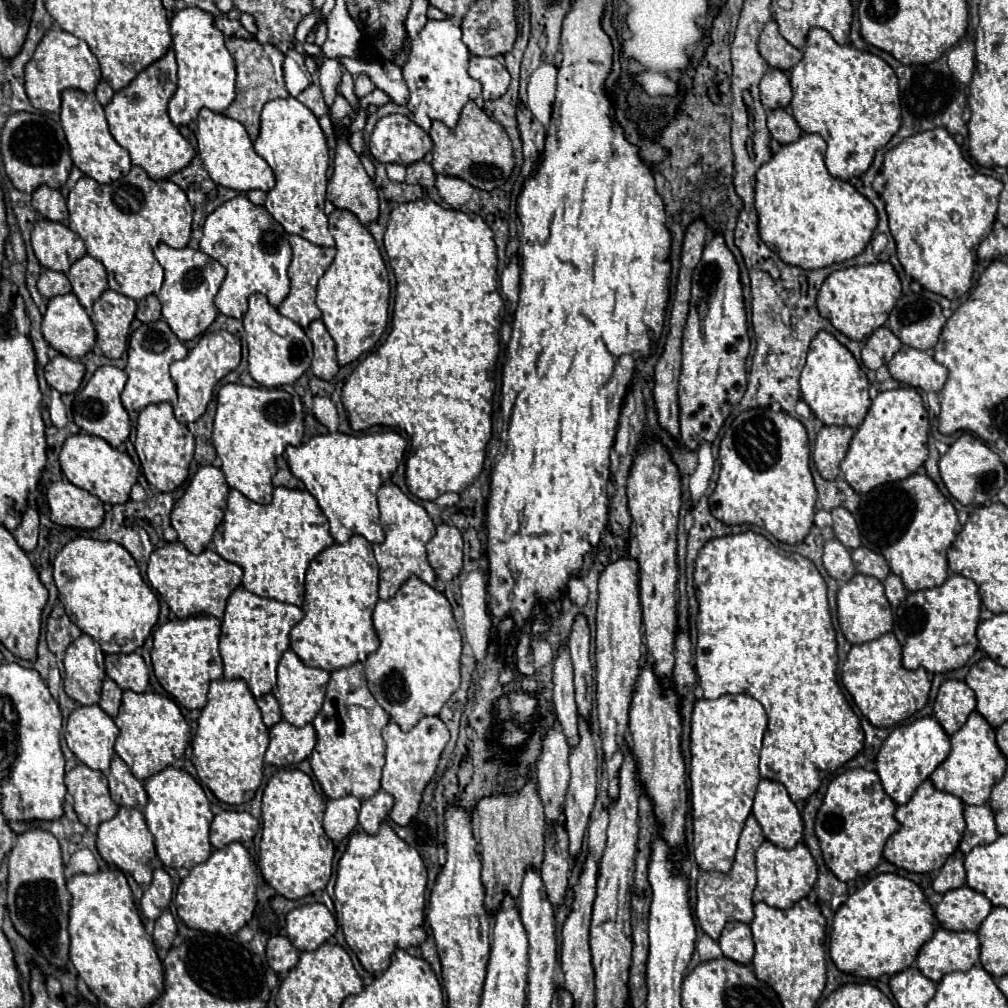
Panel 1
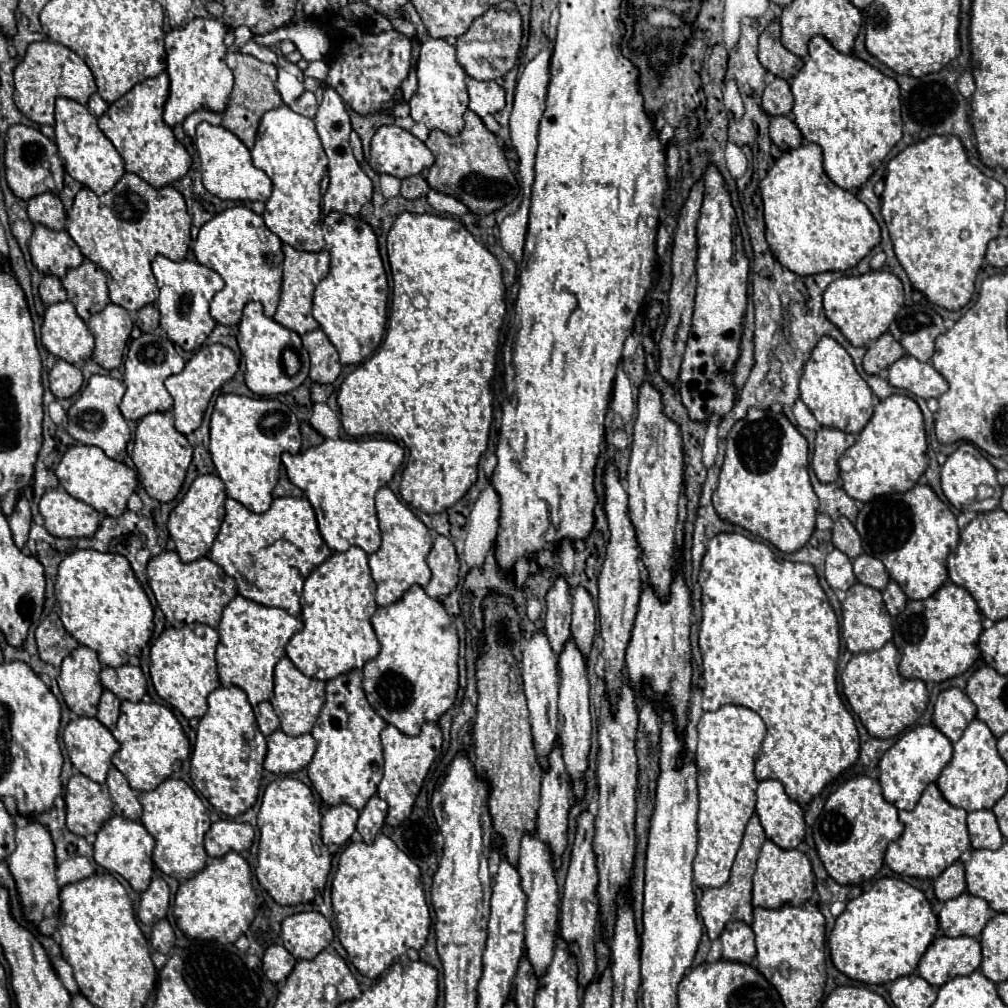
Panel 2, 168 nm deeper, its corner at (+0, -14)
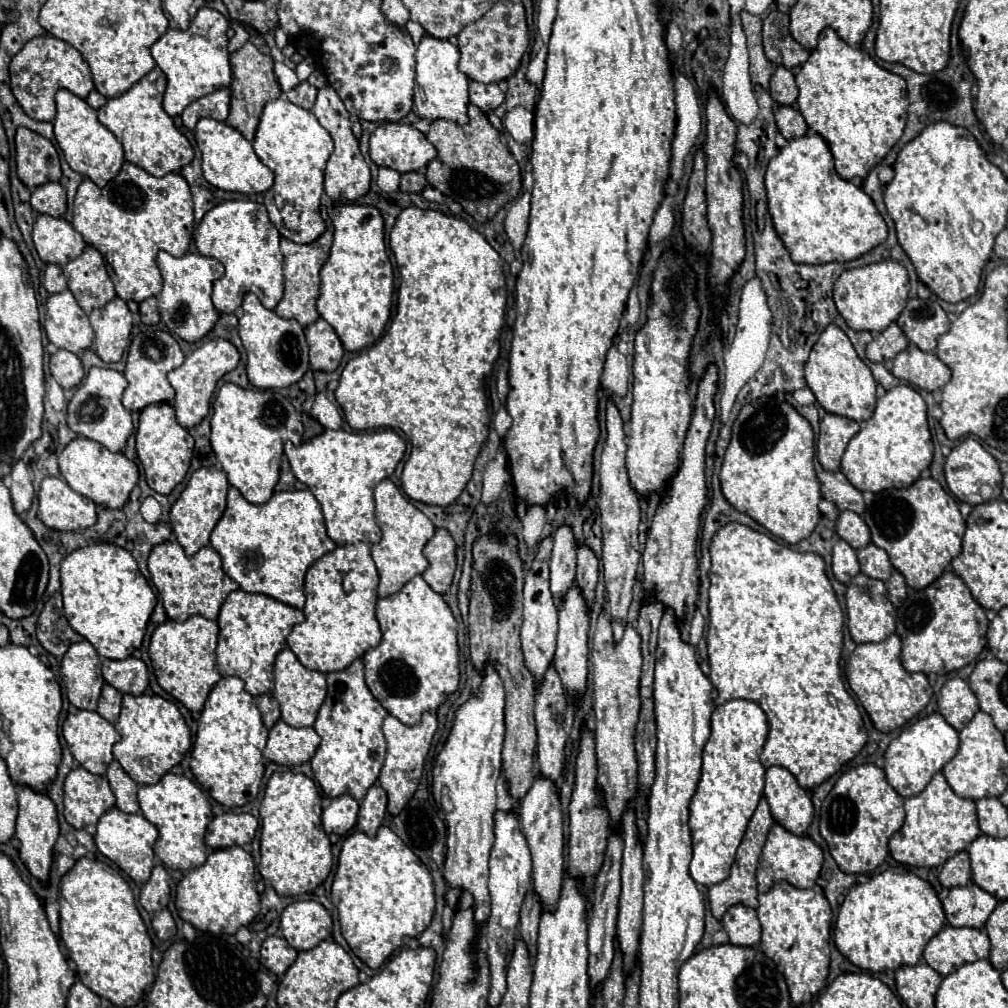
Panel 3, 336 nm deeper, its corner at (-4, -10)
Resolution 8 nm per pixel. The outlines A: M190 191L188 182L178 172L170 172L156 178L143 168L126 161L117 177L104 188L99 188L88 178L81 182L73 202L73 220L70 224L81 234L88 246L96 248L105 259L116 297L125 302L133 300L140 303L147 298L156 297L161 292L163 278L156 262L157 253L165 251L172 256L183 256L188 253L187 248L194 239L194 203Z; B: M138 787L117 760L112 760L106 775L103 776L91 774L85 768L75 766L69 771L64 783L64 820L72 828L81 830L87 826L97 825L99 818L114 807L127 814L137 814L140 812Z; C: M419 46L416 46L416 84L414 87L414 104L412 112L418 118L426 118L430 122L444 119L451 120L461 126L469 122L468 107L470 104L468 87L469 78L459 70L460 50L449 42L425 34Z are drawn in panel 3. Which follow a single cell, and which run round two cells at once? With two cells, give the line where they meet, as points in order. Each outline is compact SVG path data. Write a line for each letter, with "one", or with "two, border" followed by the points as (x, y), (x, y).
A: one
B: two, border (106, 775), (105, 777), (114, 796), (116, 806)
C: one

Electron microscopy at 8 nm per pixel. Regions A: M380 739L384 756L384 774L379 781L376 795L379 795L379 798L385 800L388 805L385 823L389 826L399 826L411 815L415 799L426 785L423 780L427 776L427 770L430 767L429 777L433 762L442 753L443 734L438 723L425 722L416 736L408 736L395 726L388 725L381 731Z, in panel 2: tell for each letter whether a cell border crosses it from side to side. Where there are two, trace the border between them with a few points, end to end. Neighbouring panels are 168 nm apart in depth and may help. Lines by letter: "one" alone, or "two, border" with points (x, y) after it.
A: one

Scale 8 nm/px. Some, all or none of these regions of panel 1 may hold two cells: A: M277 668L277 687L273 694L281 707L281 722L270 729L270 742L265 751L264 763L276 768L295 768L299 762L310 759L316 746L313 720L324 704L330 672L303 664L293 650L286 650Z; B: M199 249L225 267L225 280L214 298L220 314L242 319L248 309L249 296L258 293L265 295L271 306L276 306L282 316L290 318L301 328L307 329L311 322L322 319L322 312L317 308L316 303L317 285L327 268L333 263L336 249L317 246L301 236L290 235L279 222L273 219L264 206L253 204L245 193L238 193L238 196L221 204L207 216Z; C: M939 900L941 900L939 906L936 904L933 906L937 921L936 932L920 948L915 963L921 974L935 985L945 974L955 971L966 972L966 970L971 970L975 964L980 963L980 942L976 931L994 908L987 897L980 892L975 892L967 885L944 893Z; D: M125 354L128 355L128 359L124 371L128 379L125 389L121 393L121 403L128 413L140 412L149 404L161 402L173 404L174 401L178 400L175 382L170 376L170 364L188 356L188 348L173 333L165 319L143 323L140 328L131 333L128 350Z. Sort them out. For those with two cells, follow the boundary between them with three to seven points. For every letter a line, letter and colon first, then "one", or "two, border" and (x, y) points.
A: two, border (282, 719), (297, 726), (312, 723)
B: two, border (290, 235), (288, 242), (291, 248), (291, 258), (287, 268), (289, 290), (278, 307)
C: two, border (937, 926), (955, 931), (968, 930), (975, 932)
D: one

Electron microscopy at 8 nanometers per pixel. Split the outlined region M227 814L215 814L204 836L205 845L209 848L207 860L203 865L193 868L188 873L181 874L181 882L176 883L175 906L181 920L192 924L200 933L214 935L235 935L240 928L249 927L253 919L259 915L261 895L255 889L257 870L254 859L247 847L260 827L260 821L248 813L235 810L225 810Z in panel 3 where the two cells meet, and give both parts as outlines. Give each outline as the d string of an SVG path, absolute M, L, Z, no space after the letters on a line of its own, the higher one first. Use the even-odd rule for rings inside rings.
M225 810L227 814L215 814L204 836L209 850L239 846L247 848L260 827L260 821L248 813Z
M231 846L217 850L209 850L207 860L203 865L193 868L188 873L181 874L181 882L176 883L175 906L181 920L192 924L200 933L214 935L235 935L240 928L249 927L253 919L259 915L261 895L255 889L257 870L249 849Z

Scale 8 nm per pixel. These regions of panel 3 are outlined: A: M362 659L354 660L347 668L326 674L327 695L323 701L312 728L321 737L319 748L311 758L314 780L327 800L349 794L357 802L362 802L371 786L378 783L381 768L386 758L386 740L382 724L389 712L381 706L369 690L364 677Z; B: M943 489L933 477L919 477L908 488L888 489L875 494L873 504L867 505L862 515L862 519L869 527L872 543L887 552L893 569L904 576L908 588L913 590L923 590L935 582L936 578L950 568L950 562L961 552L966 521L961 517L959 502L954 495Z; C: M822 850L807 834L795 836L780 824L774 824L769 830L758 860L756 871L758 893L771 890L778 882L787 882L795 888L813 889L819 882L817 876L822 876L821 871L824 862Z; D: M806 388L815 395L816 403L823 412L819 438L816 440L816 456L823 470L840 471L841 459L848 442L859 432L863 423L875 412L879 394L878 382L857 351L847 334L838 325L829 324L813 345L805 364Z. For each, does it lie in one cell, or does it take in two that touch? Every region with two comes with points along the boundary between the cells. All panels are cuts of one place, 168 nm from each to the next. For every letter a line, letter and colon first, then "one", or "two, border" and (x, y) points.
A: one
B: one
C: one
D: two, border (823, 413), (836, 413), (853, 419), (861, 425)

